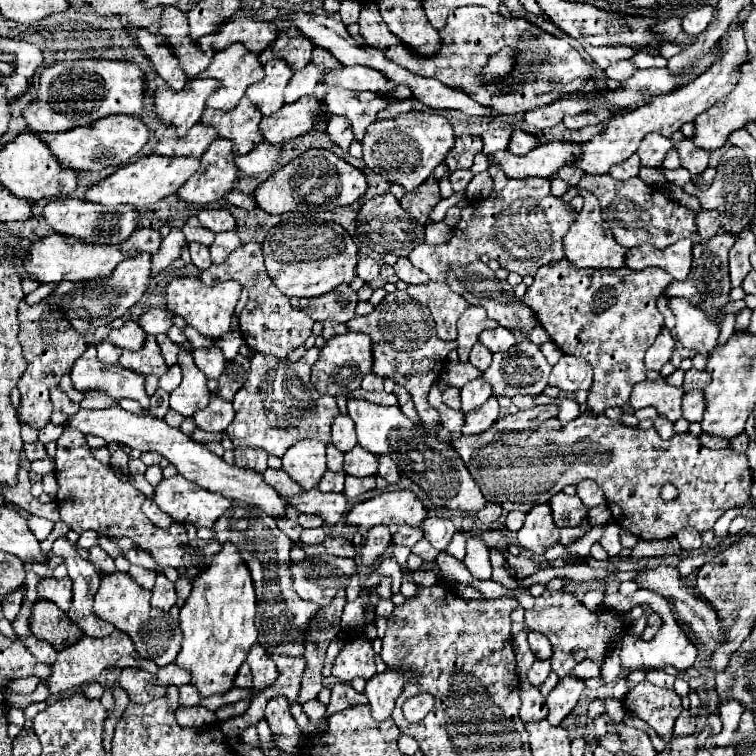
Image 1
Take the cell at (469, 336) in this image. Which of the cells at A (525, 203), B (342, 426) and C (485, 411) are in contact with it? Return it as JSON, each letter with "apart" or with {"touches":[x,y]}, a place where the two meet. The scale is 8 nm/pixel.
{"A":{"touches":[457,320]},"B":"apart","C":"apart"}

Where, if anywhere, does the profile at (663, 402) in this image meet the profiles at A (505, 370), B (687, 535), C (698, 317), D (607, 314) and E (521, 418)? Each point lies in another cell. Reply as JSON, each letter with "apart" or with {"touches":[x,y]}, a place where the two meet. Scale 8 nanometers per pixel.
{"A":"apart","B":"apart","C":"apart","D":{"touches":[632,389]},"E":"apart"}

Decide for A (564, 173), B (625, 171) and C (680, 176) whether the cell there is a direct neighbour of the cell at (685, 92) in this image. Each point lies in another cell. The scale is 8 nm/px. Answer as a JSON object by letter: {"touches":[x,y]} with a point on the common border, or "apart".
{"A":{"touches":[577,167]},"B":{"touches":[622,162]},"C":"apart"}

